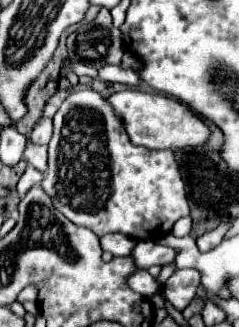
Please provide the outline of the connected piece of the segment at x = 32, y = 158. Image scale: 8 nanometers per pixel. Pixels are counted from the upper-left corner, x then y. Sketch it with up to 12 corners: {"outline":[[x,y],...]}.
{"outline":[[29,141],[25,161],[35,169],[47,169],[47,147]]}

